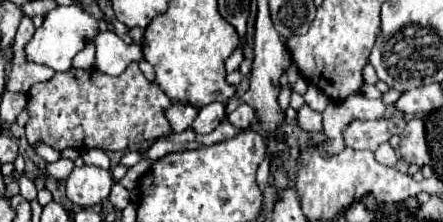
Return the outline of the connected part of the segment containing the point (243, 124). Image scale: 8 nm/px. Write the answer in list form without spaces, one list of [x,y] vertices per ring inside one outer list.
[[[240,105],[236,111],[228,115],[228,121],[238,129],[248,129],[256,123],[256,113],[252,113],[250,105]]]

